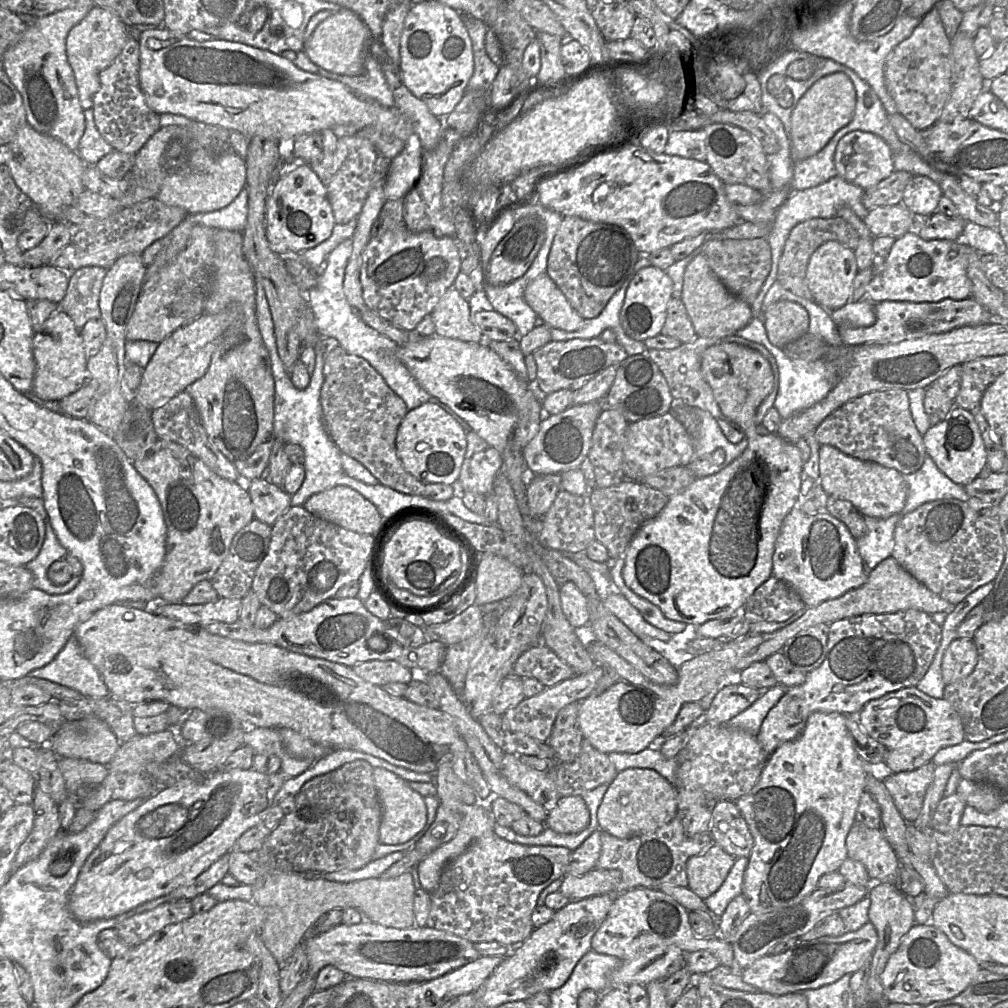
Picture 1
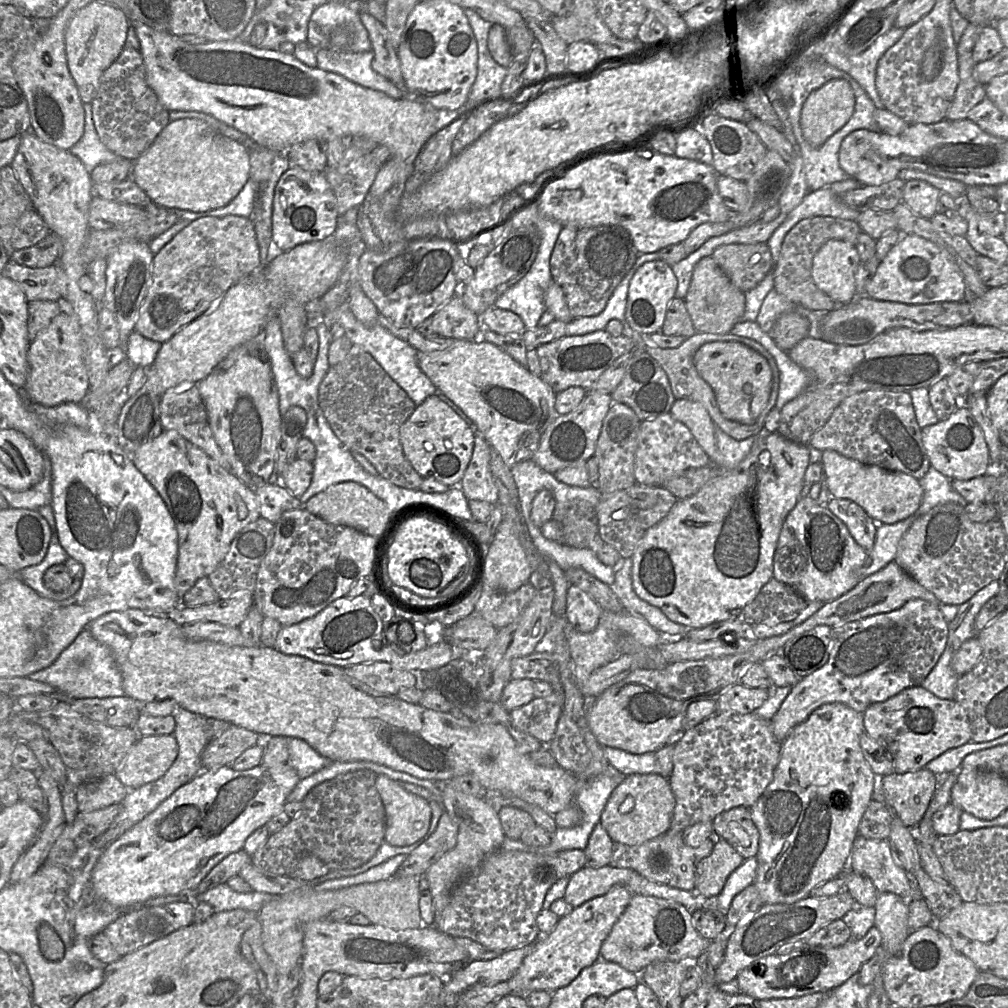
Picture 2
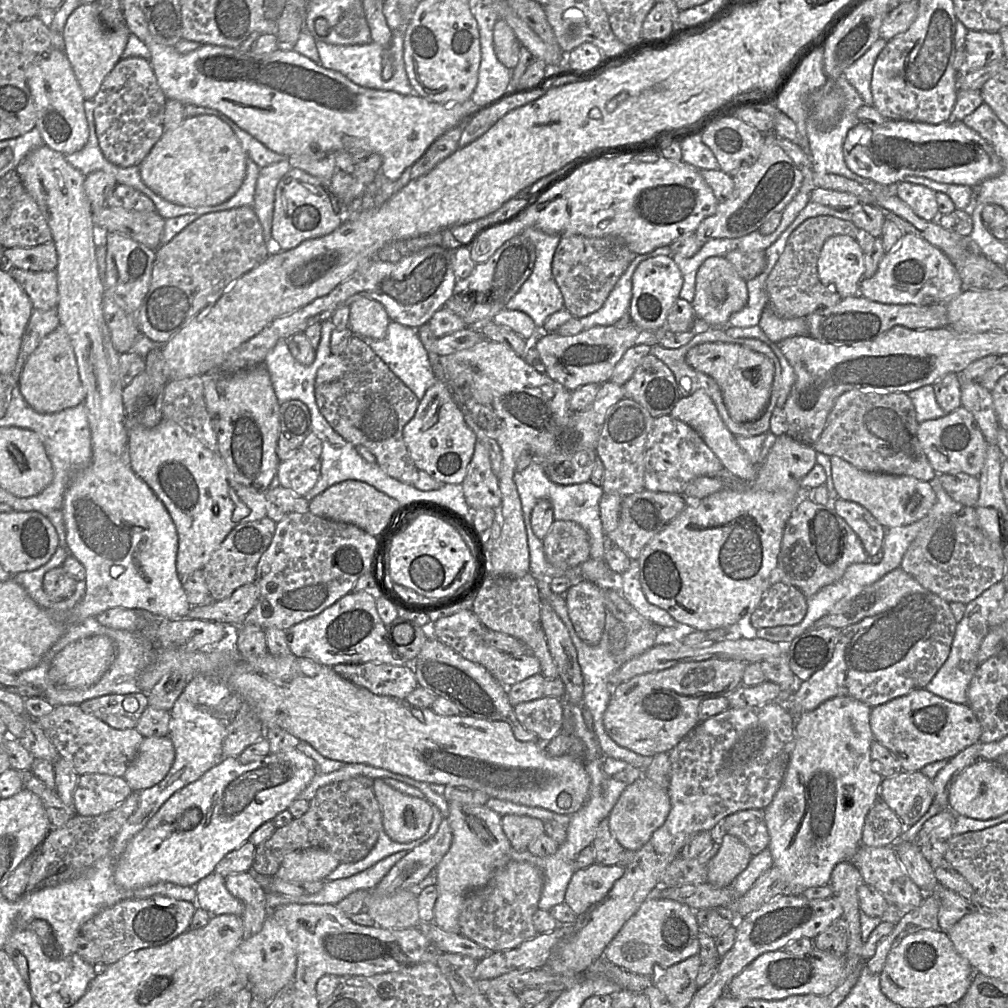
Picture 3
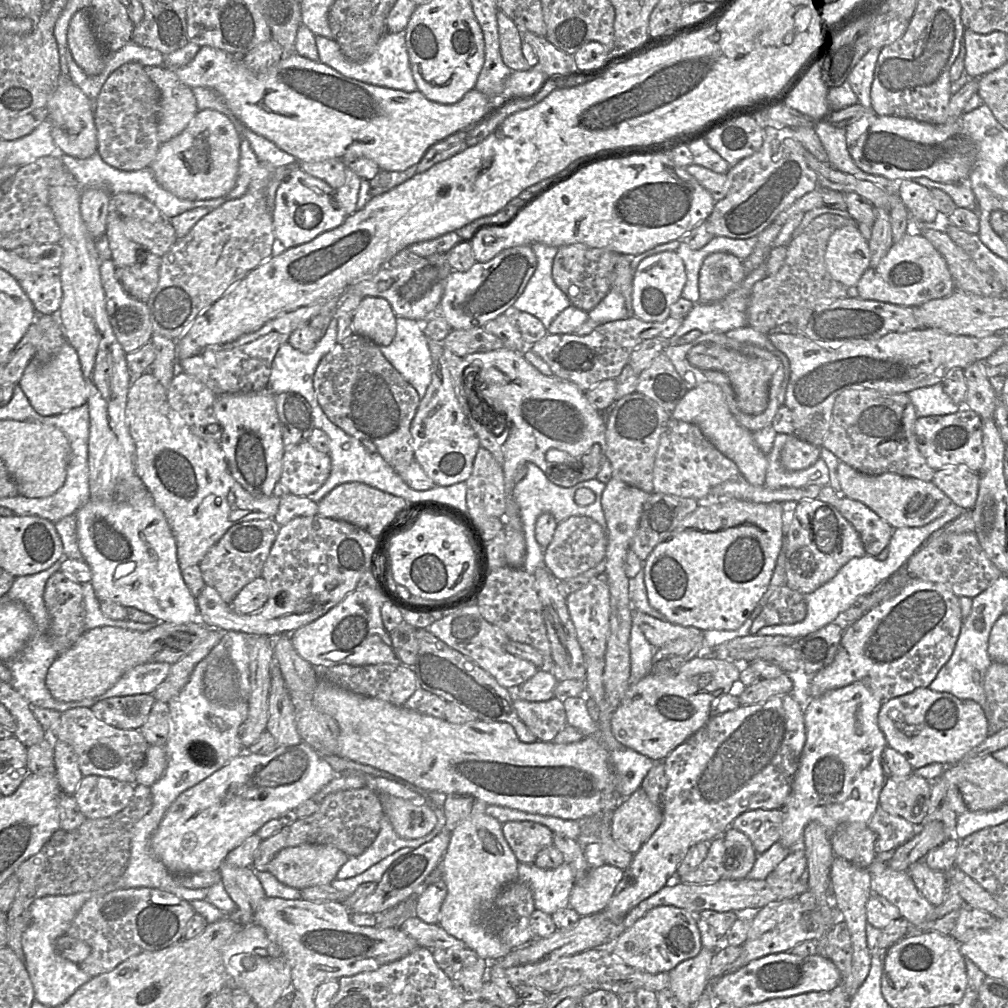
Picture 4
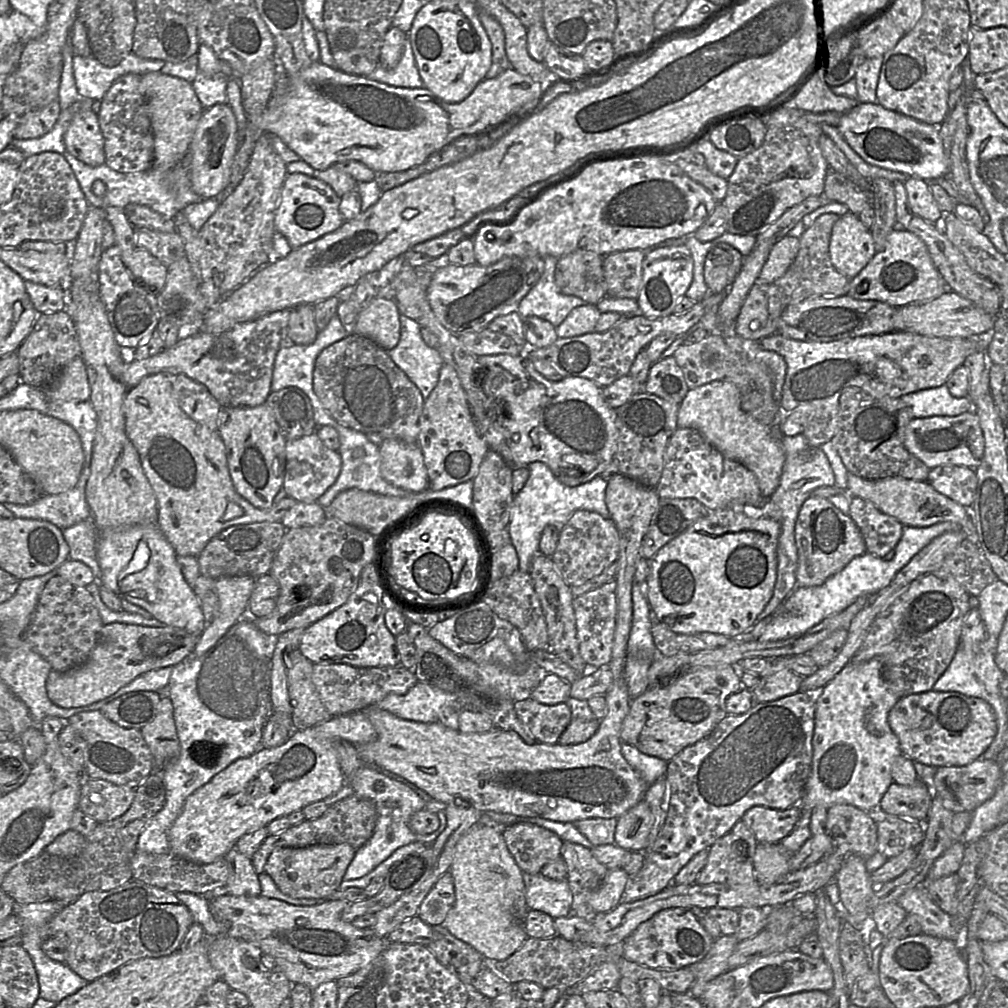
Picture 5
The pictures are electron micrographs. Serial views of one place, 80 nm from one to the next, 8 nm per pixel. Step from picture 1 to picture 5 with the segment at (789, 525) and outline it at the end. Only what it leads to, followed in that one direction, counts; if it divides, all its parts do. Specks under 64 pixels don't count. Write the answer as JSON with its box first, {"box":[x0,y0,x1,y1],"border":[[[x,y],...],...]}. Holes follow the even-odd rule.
{"box":[794,496,867,587],"border":[[[811,496],[803,503],[796,519],[794,534],[798,552],[797,587],[822,585],[853,558],[867,551],[862,534],[855,522],[823,497]]]}

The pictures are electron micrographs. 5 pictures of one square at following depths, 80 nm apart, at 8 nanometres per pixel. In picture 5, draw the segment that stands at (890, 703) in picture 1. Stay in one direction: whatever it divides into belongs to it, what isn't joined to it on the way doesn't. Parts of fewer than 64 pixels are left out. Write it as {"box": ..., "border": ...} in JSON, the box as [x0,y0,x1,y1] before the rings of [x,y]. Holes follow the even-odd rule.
{"box":[888,691,997,766],"border":[[[927,691],[900,698],[888,714],[902,755],[933,766],[966,766],[983,756],[997,734],[996,716],[986,701],[958,692]]]}

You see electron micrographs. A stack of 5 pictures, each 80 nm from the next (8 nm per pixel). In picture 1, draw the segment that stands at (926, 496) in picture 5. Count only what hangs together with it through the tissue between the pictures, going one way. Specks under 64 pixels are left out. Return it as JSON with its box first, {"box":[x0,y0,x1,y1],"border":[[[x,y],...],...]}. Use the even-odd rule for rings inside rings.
{"box":[819,445,907,519],"border":[[[821,445],[819,457],[819,481],[829,496],[848,500],[864,516],[880,519],[900,513],[904,508],[907,486],[904,475],[897,470],[848,456],[830,445]]]}

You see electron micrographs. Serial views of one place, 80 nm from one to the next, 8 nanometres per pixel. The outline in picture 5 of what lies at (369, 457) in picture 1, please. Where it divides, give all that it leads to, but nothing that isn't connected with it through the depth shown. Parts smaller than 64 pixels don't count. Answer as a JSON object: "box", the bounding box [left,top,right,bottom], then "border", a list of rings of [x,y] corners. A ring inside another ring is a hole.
{"box":[313,333,424,442],"border":[[[353,333],[323,349],[315,362],[313,388],[324,409],[342,425],[364,434],[379,433],[383,439],[417,442],[424,398],[417,386],[394,363],[387,350],[372,339]]]}

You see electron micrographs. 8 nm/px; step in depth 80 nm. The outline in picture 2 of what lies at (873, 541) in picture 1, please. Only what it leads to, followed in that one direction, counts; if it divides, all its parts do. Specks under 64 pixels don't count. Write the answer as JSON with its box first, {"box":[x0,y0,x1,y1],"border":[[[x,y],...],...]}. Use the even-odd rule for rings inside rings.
{"box":[861,515,915,578],"border":[[[912,515],[894,524],[878,524],[874,546],[867,552],[871,564],[861,569],[861,578],[878,572],[894,561],[900,539],[915,520],[915,515]]]}

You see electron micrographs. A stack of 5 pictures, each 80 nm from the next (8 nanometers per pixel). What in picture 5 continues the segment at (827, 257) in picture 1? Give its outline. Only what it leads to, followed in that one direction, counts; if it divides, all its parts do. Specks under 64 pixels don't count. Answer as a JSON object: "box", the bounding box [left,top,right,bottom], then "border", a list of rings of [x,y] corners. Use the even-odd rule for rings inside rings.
{"box":[829,211,876,280],"border":[[[848,211],[831,231],[829,255],[833,266],[849,280],[854,278],[876,254],[870,232],[859,216]]]}

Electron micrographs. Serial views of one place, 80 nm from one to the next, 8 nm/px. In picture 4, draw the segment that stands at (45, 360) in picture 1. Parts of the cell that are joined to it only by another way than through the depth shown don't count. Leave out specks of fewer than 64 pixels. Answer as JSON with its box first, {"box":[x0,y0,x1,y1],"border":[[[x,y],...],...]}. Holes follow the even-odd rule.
{"box":[18,341,89,416],"border":[[[68,341],[62,345],[57,354],[49,362],[40,364],[38,361],[32,359],[25,368],[18,385],[22,388],[32,407],[42,416],[65,413],[87,403],[89,398],[89,389],[83,376],[78,354]]]}

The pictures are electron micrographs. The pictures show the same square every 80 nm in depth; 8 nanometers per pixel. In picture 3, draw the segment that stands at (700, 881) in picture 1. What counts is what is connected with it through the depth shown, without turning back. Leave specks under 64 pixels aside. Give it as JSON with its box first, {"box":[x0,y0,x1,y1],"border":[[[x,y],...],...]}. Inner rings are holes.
{"box":[707,834,752,887],"border":[[[723,834],[720,848],[707,866],[707,882],[715,887],[728,887],[748,866],[752,854],[735,836]]]}

